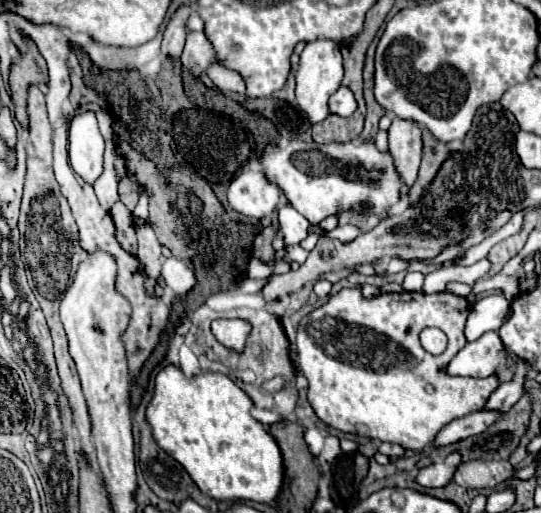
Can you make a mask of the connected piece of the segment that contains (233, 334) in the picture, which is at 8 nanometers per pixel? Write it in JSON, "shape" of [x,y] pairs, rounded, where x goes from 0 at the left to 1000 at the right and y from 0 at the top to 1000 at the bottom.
{"shape":[[[397,622],[390,626],[390,649],[397,661],[416,673],[420,680],[431,680],[438,688],[449,688],[453,669],[464,653],[464,630],[453,622]]]}

